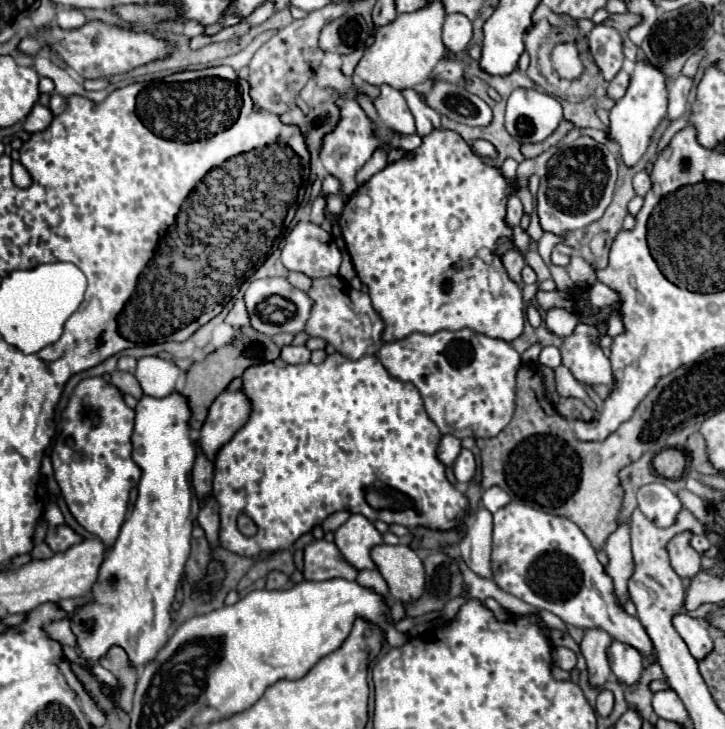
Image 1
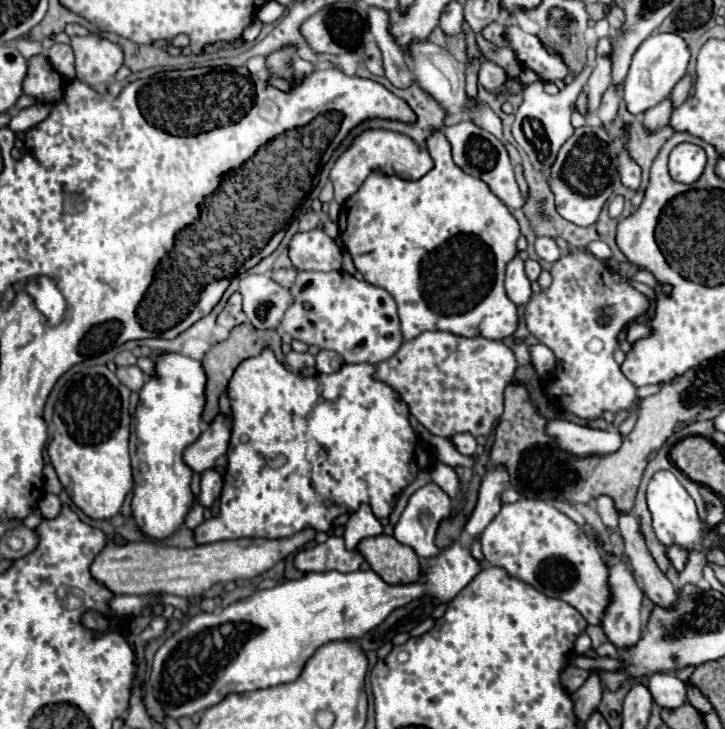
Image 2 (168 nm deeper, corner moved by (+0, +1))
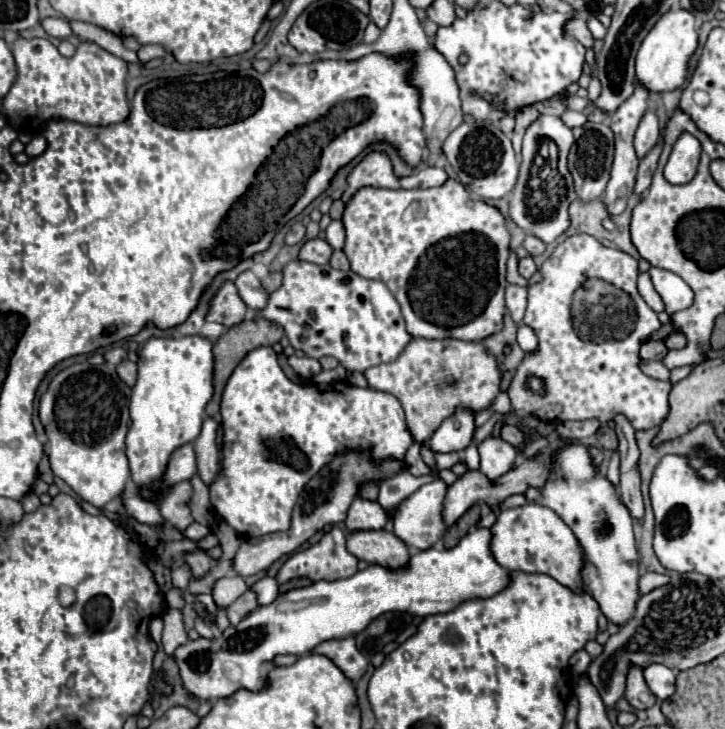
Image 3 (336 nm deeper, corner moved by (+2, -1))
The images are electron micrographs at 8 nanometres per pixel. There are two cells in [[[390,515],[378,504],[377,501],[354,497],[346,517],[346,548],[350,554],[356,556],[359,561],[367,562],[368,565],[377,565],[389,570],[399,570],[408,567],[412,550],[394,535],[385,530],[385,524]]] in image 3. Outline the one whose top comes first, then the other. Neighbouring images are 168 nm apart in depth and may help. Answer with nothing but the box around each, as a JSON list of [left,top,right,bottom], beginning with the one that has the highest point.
[[346,497,390,532],[346,529,412,570]]

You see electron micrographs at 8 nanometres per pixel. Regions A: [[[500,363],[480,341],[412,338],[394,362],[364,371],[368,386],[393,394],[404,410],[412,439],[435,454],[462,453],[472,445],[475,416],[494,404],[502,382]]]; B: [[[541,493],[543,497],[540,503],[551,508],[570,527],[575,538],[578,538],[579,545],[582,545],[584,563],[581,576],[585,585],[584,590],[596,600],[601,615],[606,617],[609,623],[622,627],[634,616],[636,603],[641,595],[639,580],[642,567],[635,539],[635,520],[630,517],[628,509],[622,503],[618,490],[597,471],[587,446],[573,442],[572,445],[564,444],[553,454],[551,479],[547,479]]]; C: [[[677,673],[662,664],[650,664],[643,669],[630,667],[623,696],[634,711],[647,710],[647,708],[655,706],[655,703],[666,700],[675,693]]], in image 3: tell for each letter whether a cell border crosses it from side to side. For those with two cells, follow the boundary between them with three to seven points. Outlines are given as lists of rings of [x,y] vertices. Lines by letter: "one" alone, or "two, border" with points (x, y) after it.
A: two, border (473, 414), (467, 409), (460, 407), (426, 439), (420, 442)
B: one
C: two, border (643, 669), (642, 675), (645, 684), (658, 701)

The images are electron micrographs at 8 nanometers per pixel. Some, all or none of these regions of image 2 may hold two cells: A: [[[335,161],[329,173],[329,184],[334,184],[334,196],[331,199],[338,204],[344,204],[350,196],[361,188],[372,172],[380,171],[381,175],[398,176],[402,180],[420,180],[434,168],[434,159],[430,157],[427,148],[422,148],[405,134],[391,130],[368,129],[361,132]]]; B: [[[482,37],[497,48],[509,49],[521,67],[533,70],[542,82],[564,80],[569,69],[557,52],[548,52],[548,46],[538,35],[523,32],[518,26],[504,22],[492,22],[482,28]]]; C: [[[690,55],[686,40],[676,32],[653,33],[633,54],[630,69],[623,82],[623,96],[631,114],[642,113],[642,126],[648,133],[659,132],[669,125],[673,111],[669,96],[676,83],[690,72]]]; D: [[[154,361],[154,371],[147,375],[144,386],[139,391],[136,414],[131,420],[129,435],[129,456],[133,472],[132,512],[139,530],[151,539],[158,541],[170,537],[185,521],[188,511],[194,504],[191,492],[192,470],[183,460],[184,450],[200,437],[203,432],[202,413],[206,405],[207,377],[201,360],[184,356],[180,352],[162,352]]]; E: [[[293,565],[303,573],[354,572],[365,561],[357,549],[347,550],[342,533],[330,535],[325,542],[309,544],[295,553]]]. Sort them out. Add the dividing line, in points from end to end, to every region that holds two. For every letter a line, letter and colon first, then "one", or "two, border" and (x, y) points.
A: one
B: one
C: two, border (668, 97), (652, 107), (648, 107), (642, 113)
D: one
E: one

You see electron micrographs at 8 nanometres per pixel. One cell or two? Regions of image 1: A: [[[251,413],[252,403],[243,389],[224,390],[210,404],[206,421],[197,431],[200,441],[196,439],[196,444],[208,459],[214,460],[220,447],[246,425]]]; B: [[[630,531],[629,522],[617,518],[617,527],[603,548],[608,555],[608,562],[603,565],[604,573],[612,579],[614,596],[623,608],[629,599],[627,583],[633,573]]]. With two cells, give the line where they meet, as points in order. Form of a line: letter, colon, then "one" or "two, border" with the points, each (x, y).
A: one
B: one

